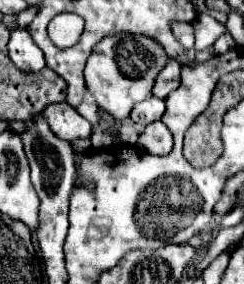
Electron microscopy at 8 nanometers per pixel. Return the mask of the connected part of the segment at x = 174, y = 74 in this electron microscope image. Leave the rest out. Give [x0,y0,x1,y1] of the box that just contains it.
[153,61,181,99]

